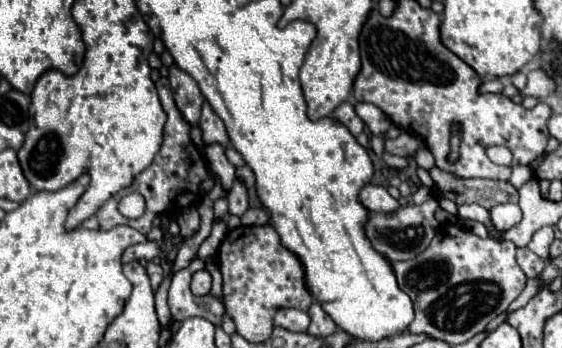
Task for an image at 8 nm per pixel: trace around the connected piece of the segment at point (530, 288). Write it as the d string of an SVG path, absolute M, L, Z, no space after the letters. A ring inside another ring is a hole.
M528 281L528 283L526 283L526 289L520 293L520 297L518 297L516 301L512 301L512 305L508 307L508 311L514 311L514 309L524 307L524 305L528 303L528 299L530 299L532 295L536 295L538 289L540 289L540 281Z

